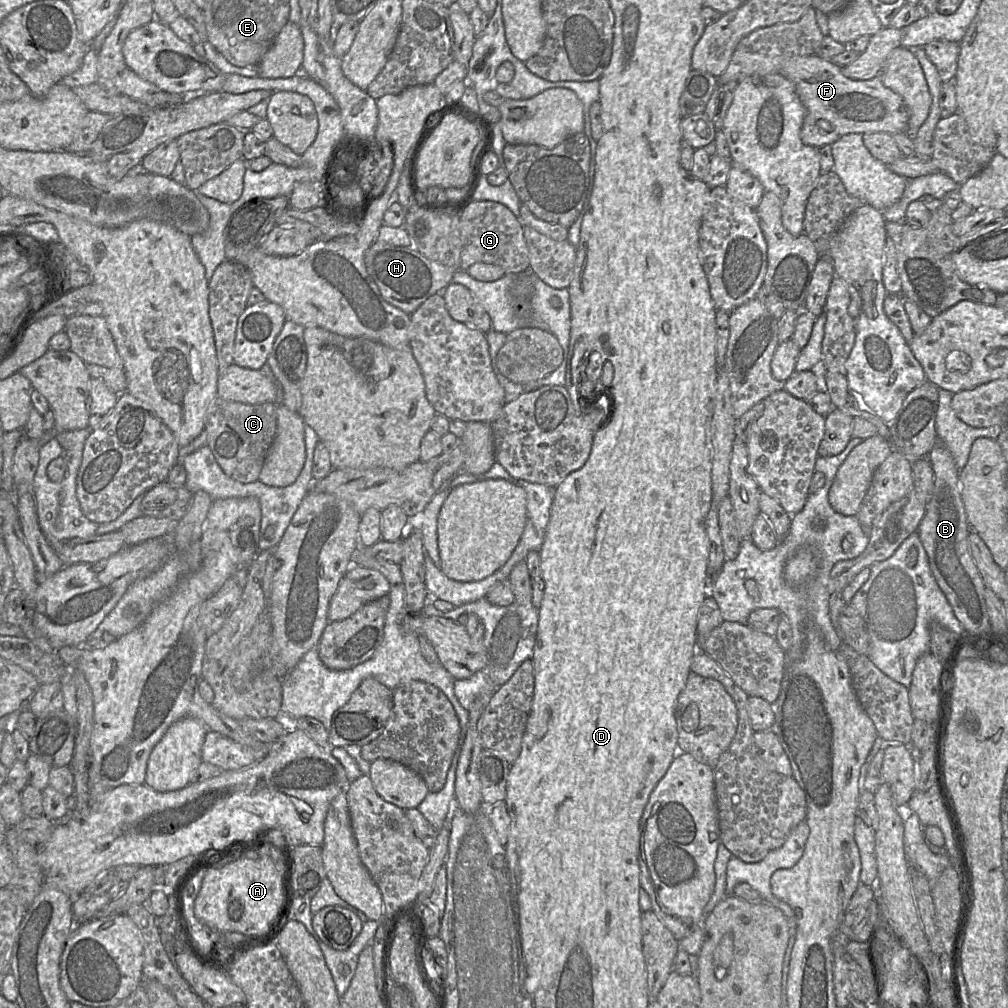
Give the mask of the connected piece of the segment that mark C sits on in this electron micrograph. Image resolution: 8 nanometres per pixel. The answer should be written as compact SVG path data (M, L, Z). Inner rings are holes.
M216 397L207 411L204 431L207 446L223 472L241 483L255 482L276 435L277 404L243 404Z

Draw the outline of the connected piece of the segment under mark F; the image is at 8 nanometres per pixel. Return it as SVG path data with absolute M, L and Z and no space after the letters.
M817 55L794 56L784 63L779 73L794 84L805 107L800 132L805 145L821 148L850 133L886 132L893 135L907 132L909 115L904 100L883 85L881 74L871 80L853 80L846 77L841 68Z

